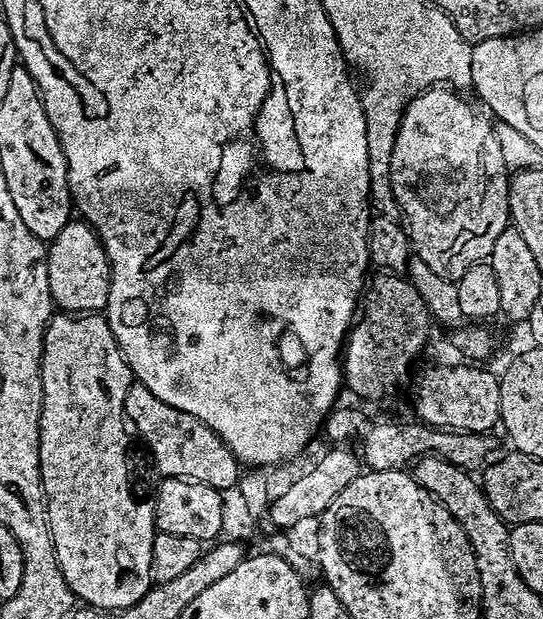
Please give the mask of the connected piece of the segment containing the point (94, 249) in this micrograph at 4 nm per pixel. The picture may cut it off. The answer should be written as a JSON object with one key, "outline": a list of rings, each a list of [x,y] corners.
{"outline":[[[80,218],[70,219],[69,224],[63,226],[63,230],[59,230],[57,237],[48,245],[47,255],[49,257],[49,289],[53,295],[54,305],[69,314],[100,313],[109,302],[111,269],[105,247],[102,246],[101,239],[97,237],[90,224],[86,224]]]}

